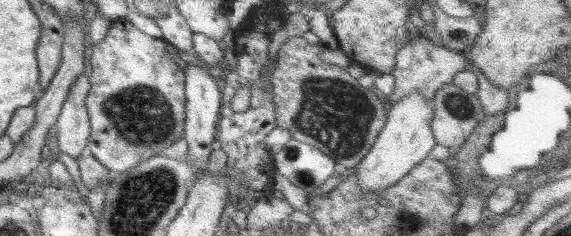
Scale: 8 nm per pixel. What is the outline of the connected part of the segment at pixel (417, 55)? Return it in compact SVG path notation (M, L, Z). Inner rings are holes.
M420 34L409 43L401 47L395 55L395 64L391 71L395 79L394 91L386 98L387 106L396 103L399 99L413 91L420 92L428 101L432 101L435 93L447 83L453 83L454 76L461 71L470 70L474 67L470 65L466 53L452 54L447 48L438 47L428 39L425 34Z

